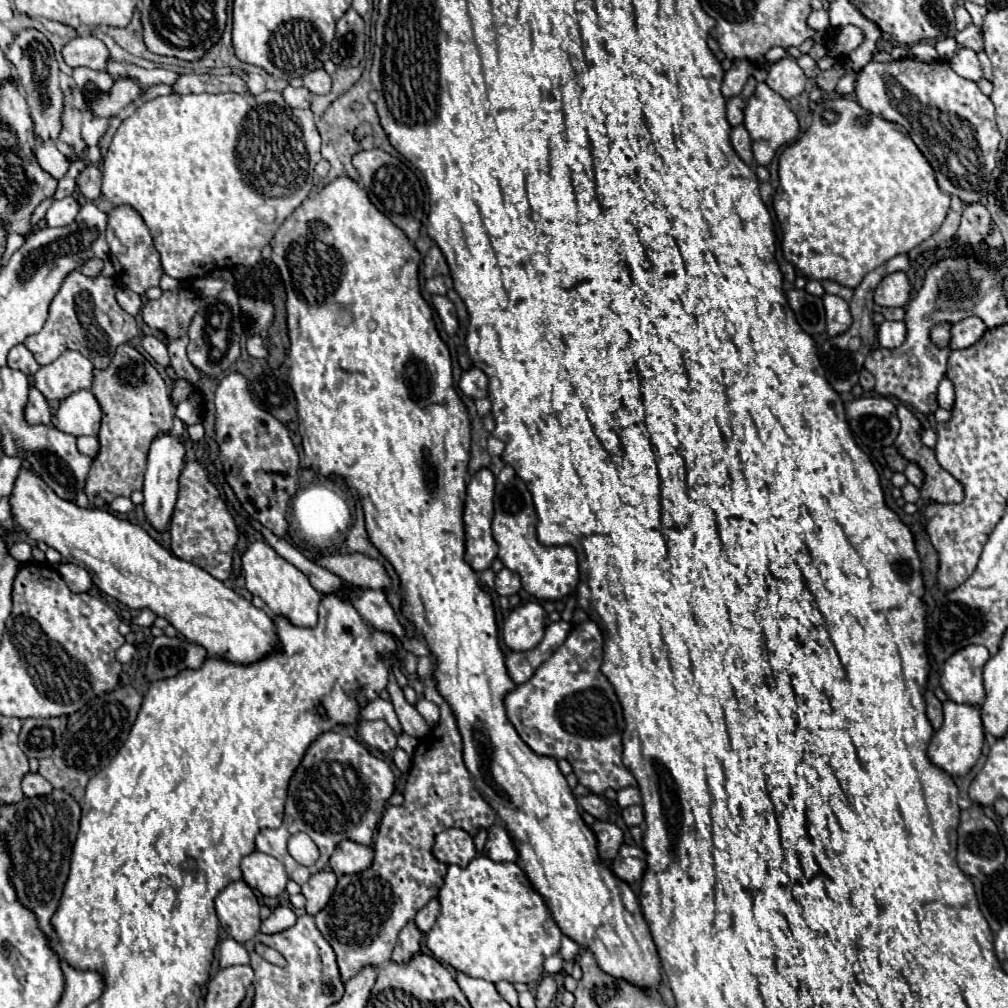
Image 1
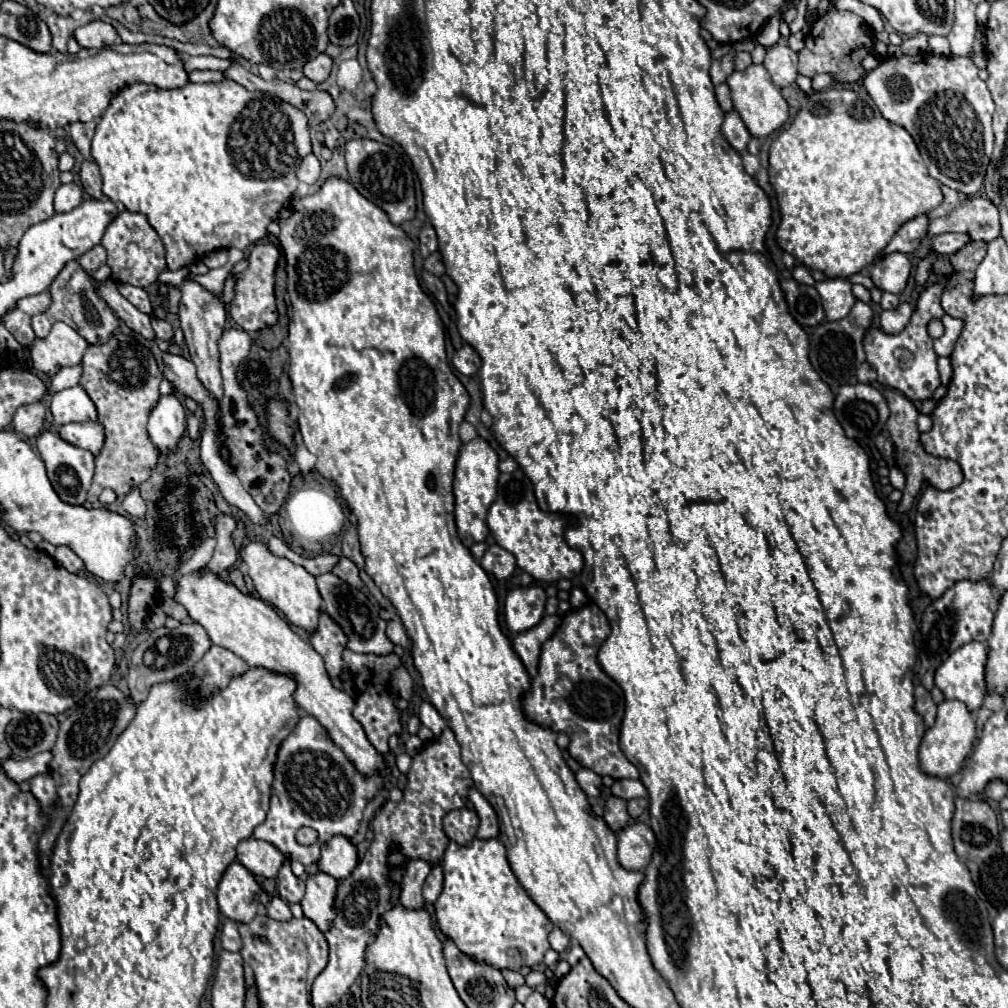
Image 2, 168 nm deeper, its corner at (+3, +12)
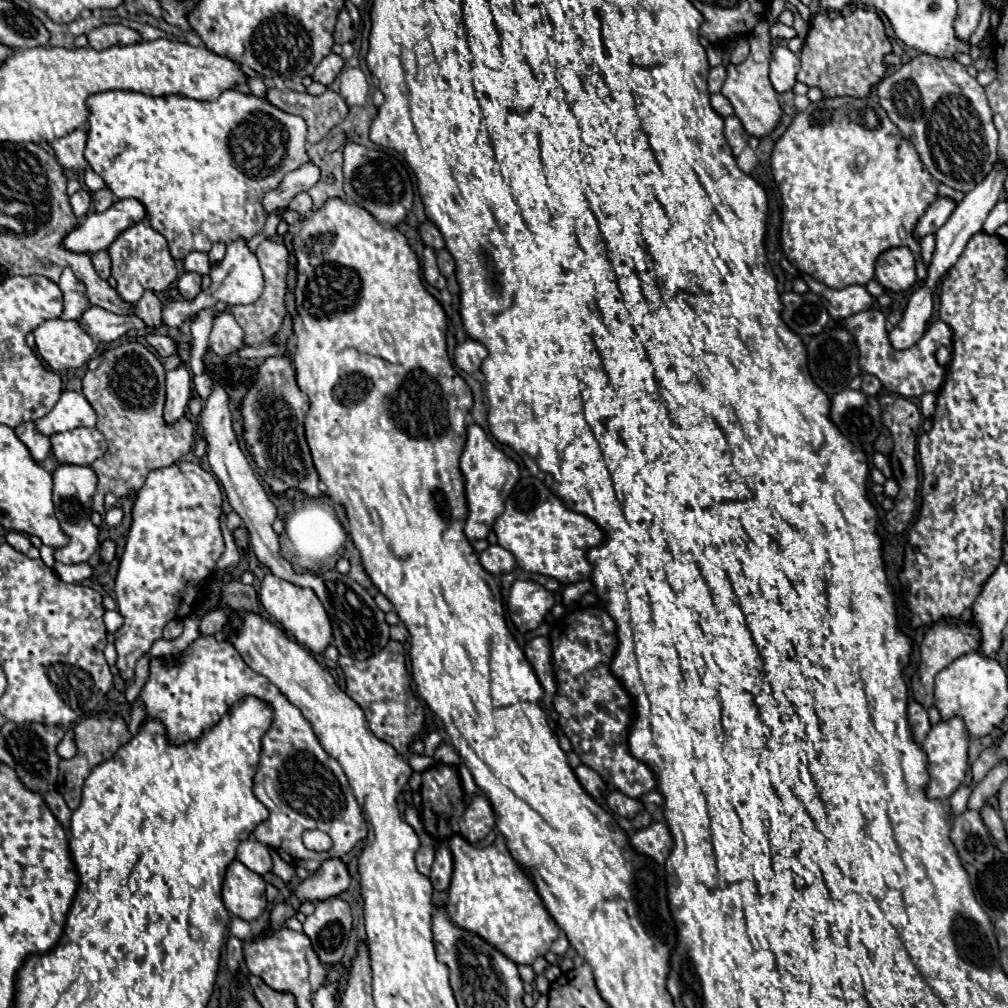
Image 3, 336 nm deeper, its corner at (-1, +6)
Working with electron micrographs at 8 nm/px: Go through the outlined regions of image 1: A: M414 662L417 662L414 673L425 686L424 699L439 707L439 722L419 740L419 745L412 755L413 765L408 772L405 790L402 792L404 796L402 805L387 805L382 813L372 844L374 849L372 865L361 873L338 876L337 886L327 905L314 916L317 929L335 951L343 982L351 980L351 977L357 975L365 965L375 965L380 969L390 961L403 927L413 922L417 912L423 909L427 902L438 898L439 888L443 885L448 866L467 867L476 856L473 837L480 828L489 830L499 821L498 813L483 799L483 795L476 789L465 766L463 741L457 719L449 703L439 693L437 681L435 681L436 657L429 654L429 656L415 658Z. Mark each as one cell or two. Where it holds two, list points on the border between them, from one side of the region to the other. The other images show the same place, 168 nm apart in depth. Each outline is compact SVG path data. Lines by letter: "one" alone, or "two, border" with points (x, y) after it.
A: two, border (472, 838), (458, 827), (440, 830), (435, 835), (431, 847), (432, 854), (447, 866)

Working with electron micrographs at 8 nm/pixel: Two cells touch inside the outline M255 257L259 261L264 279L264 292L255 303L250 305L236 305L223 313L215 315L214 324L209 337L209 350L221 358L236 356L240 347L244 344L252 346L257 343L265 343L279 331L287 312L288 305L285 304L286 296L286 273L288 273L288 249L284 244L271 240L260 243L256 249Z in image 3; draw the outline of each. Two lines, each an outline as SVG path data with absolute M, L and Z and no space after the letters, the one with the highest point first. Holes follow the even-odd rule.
M271 240L260 243L256 249L255 257L259 261L264 279L264 292L255 303L250 305L236 305L229 309L231 315L245 333L245 344L252 346L257 343L265 343L279 331L287 312L288 305L285 304L286 296L286 273L288 273L288 259L290 258L288 249L284 244Z
M229 310L215 315L209 337L209 350L221 358L236 356L240 347L244 347L245 333Z

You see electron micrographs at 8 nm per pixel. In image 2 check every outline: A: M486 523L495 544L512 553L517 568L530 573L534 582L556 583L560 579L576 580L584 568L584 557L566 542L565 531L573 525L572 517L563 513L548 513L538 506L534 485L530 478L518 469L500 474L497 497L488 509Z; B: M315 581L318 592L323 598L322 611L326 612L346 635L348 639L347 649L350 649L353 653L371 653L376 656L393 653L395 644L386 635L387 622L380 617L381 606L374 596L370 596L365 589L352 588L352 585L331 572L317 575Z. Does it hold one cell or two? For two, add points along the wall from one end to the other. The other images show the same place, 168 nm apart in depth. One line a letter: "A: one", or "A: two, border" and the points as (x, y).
A: one
B: one

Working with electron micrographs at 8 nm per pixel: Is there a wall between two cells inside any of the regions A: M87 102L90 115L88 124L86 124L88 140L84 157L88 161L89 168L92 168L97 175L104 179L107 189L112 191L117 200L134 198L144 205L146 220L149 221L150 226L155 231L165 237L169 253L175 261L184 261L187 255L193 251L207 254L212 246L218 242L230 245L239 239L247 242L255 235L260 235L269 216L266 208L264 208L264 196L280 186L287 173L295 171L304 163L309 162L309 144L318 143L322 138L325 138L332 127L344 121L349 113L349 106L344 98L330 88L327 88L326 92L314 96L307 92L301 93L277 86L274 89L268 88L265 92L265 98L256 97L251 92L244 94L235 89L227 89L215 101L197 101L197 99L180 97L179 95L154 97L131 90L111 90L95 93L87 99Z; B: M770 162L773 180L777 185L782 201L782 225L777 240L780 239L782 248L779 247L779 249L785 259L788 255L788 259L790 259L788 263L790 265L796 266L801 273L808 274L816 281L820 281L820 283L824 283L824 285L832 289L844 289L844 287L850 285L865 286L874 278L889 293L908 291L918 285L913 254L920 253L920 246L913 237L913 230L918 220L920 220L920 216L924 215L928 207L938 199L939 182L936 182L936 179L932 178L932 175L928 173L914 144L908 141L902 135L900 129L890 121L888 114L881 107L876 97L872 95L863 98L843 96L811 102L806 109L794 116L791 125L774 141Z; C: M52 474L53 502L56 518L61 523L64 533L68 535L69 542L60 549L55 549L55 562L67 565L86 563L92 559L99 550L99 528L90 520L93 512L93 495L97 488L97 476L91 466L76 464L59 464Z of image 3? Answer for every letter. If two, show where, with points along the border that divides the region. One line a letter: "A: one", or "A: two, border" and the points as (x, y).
A: two, border (265, 97), (270, 103), (286, 112), (297, 114), (303, 120), (309, 143)
B: two, border (913, 253), (907, 246), (894, 246), (884, 250), (875, 260), (875, 277)
C: one

